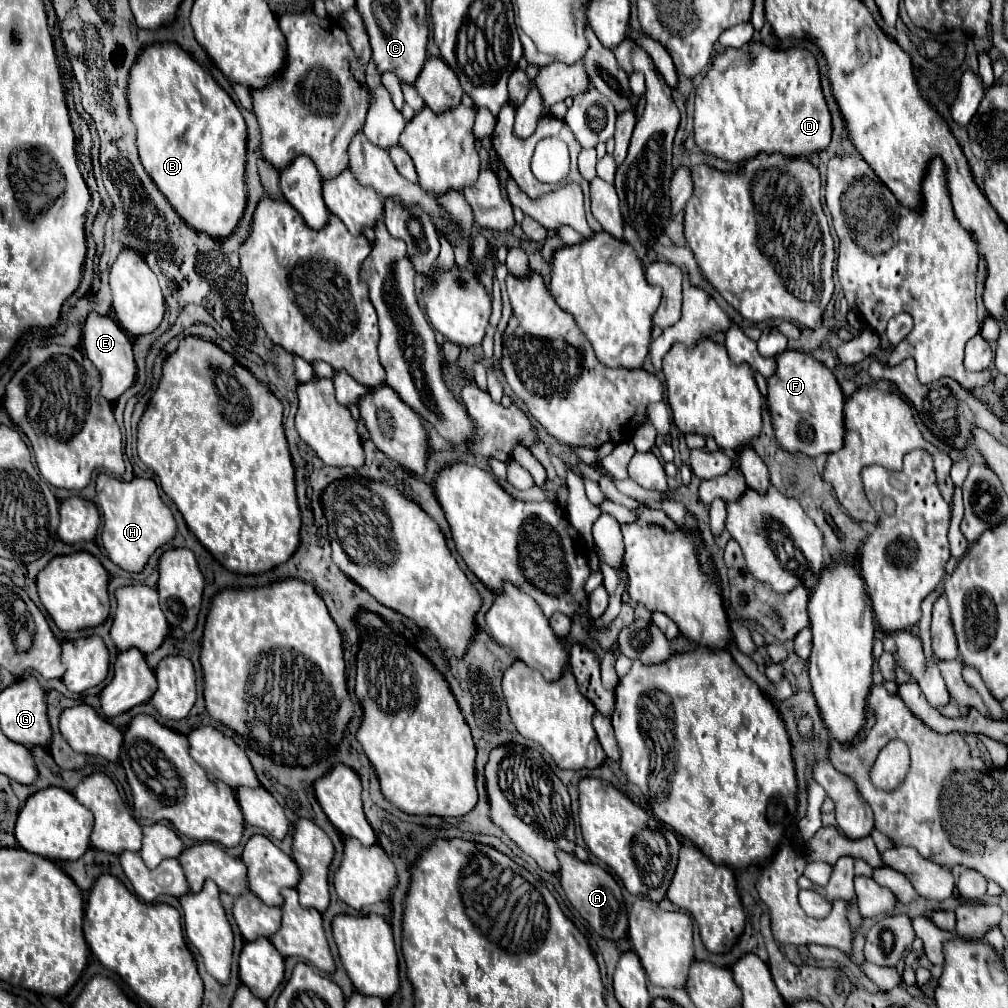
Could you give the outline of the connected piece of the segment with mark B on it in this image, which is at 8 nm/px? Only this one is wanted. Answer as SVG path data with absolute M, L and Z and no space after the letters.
M155 43L145 47L131 69L127 89L131 119L137 129L137 149L149 177L189 227L193 227L197 233L207 233L209 237L229 237L243 217L247 205L247 125L237 105L215 83L211 73L201 69L201 65L175 43Z

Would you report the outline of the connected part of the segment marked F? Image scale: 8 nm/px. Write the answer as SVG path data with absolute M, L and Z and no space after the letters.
M783 351L777 355L777 371L767 381L771 419L781 447L801 451L809 457L827 455L843 447L845 441L845 397L833 375L823 363L801 351Z

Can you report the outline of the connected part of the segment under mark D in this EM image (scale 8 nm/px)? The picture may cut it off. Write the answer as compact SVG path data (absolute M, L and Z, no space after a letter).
M749 41L741 47L727 47L721 55L715 57L711 69L703 75L699 87L697 87L697 95L695 95L695 125L693 125L693 135L695 135L695 143L697 147L703 151L703 153L709 153L709 155L715 155L719 159L725 159L725 161L747 161L751 157L757 157L759 153L781 153L783 157L809 157L811 153L817 153L817 151L823 151L829 141L831 141L831 113L827 109L827 103L825 103L825 97L823 97L823 91L821 91L821 81L819 81L819 69L817 69L817 61L815 57L805 51L805 49L773 49L773 47L767 47L763 43L755 43L755 41Z

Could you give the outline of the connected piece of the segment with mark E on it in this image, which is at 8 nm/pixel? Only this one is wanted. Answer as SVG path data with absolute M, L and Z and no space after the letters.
M89 313L85 319L83 327L83 351L91 359L91 363L97 367L99 377L101 377L101 391L99 395L105 397L107 401L117 401L135 381L135 361L133 361L133 351L131 351L131 339L127 333L111 319L111 317L101 317L97 313Z

